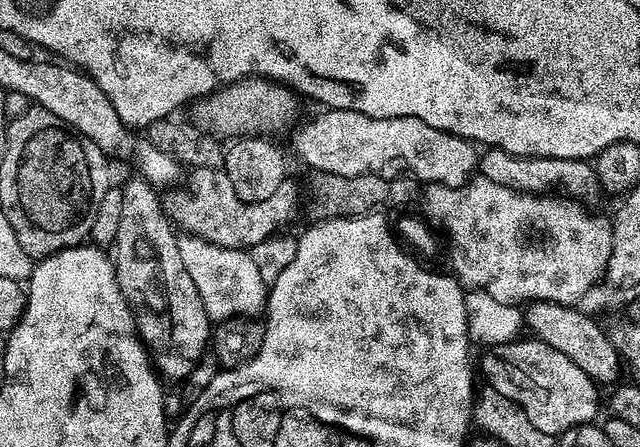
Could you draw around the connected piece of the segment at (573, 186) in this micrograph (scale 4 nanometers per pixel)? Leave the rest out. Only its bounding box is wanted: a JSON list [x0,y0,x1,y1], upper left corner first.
[479,148,603,206]

